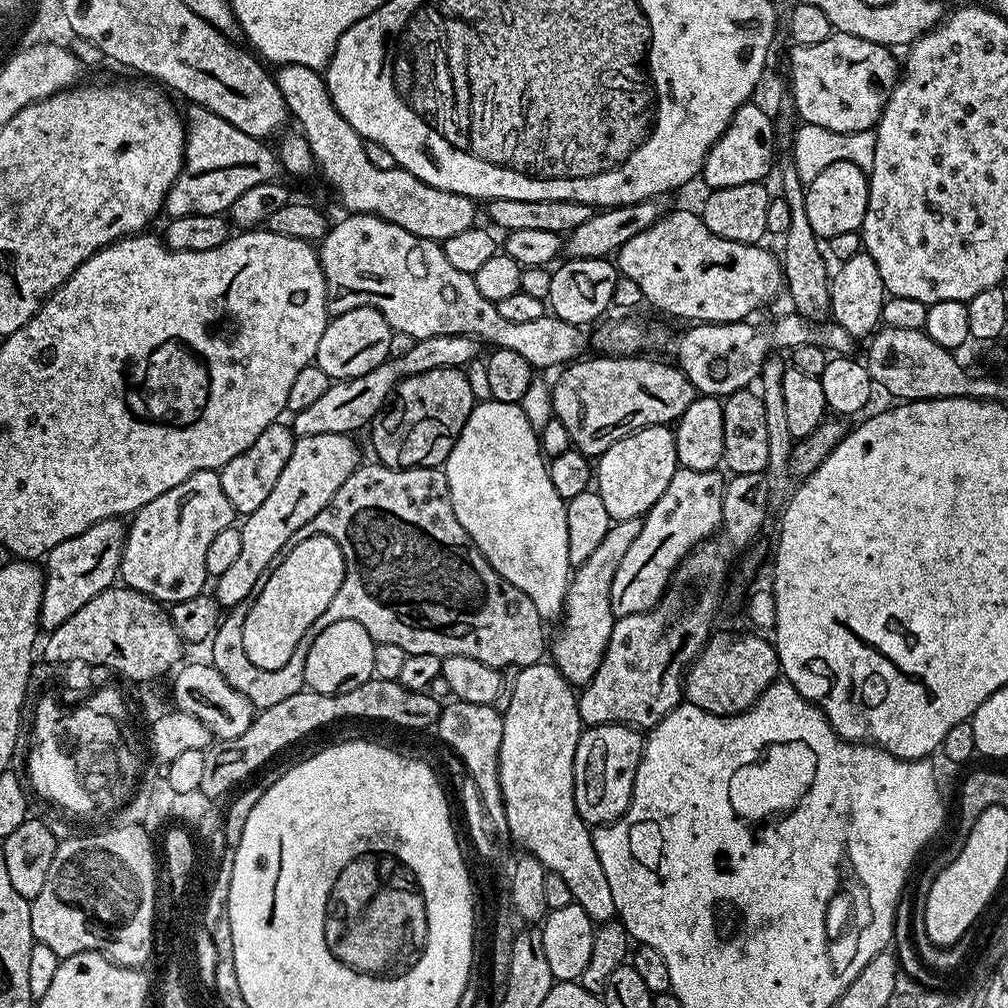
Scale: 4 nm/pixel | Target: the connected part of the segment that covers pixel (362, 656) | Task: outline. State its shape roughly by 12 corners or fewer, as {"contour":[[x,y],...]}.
{"contour":[[356,620],[314,638],[305,685],[335,696],[373,679],[375,645]]}

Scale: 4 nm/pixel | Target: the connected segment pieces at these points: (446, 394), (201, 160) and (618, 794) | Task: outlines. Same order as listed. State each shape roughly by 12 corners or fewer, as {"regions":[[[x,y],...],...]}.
{"regions":[[[461,369],[407,376],[370,425],[387,468],[440,468],[473,405]],[[205,108],[187,110],[169,217],[227,213],[281,175],[277,153]],[[593,724],[574,754],[574,802],[589,826],[630,806],[645,737]]]}

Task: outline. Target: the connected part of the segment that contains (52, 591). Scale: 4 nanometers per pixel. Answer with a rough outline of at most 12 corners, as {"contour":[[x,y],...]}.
{"contour":[[103,520],[46,557],[40,627],[62,626],[117,583],[125,521]]}

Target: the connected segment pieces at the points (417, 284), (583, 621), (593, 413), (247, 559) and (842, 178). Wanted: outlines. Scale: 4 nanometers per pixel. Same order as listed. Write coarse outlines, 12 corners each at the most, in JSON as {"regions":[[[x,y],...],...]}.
{"regions":[[[348,214],[318,244],[329,313],[415,341],[471,336],[536,370],[583,327],[510,322],[437,241]],[[638,516],[615,521],[571,573],[550,660],[591,682],[614,623],[610,586]],[[644,354],[569,363],[552,415],[599,458],[640,428],[671,425],[698,395]],[[351,435],[299,437],[242,551],[215,577],[221,609],[254,590],[282,546],[362,463]],[[825,164],[805,187],[807,221],[821,241],[859,232],[868,172]]]}

